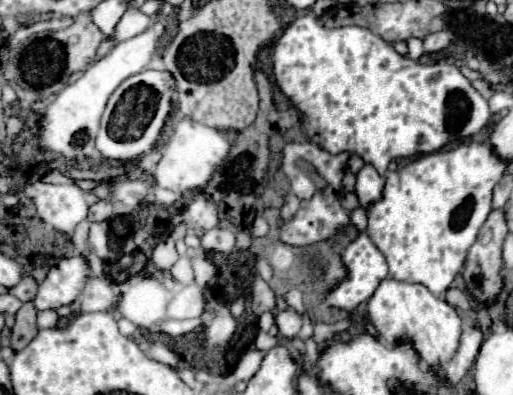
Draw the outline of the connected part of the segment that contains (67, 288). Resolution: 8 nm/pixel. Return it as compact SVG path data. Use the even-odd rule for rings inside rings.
M86 256L62 258L56 266L50 268L48 276L38 288L36 308L38 310L58 310L60 306L72 304L78 294L84 290L90 276L90 264Z

